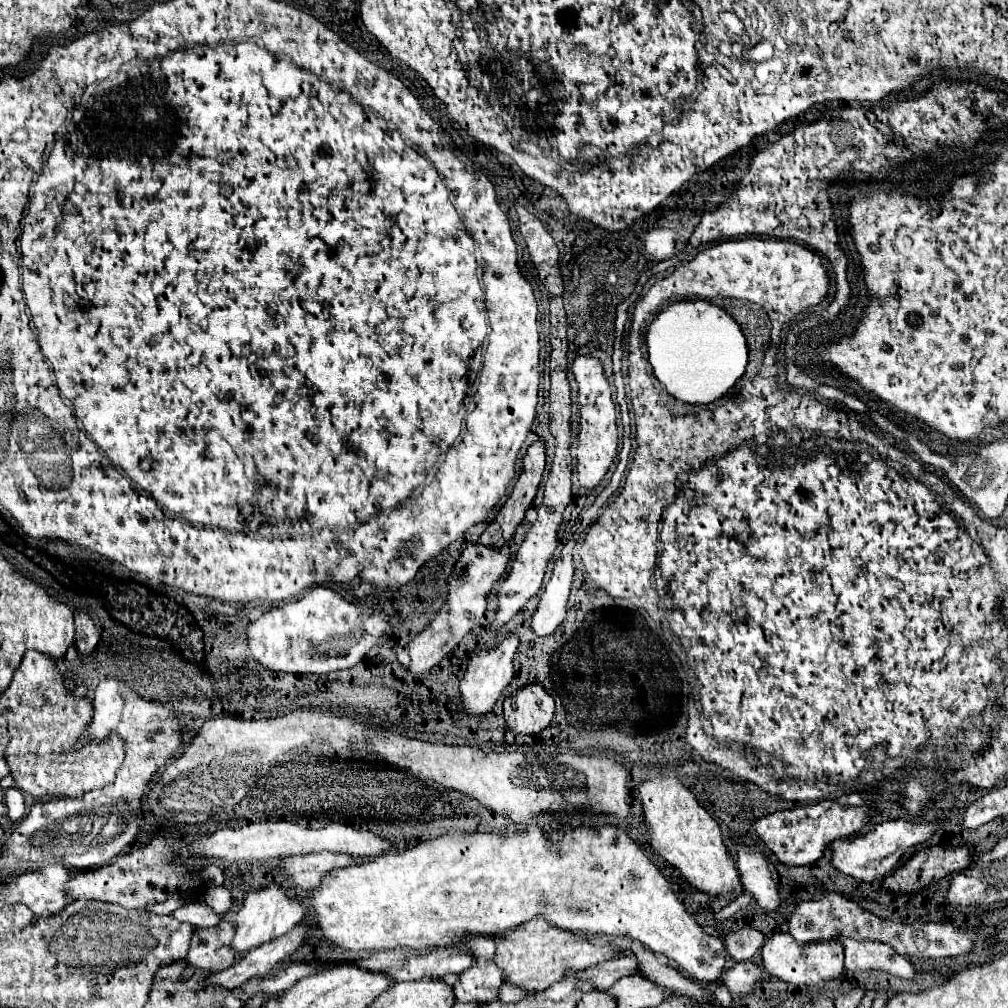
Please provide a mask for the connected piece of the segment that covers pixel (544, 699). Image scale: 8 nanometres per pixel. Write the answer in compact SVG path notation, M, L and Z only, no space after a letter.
M526 685L516 695L504 699L506 727L510 727L516 733L522 733L522 735L540 735L540 731L544 731L550 725L552 717L554 717L554 699L540 685Z

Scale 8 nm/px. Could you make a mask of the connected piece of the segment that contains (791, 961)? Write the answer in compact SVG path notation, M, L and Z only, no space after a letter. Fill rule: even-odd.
M774 933L764 945L762 945L762 959L764 969L794 985L794 987L812 987L820 985L832 979L842 979L844 975L844 945L838 941L814 941L814 943L798 943L788 933Z

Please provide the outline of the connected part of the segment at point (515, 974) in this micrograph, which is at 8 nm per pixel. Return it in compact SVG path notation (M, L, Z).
M534 917L522 927L510 931L510 935L498 937L494 963L506 973L506 983L522 987L528 993L534 993L534 991L548 989L556 981L562 981L568 975L568 971L580 971L584 967L592 967L596 963L614 957L618 955L610 951L610 947L598 949L592 943L578 939L578 935L570 935L570 931L560 931L552 927L542 917Z

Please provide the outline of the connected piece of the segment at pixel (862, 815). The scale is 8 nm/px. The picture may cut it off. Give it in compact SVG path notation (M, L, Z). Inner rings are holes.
M862 793L842 795L834 801L820 801L810 807L796 807L786 811L776 811L754 823L756 835L766 843L766 847L784 865L808 865L814 863L822 851L836 839L848 837L860 831L868 823L868 807Z

